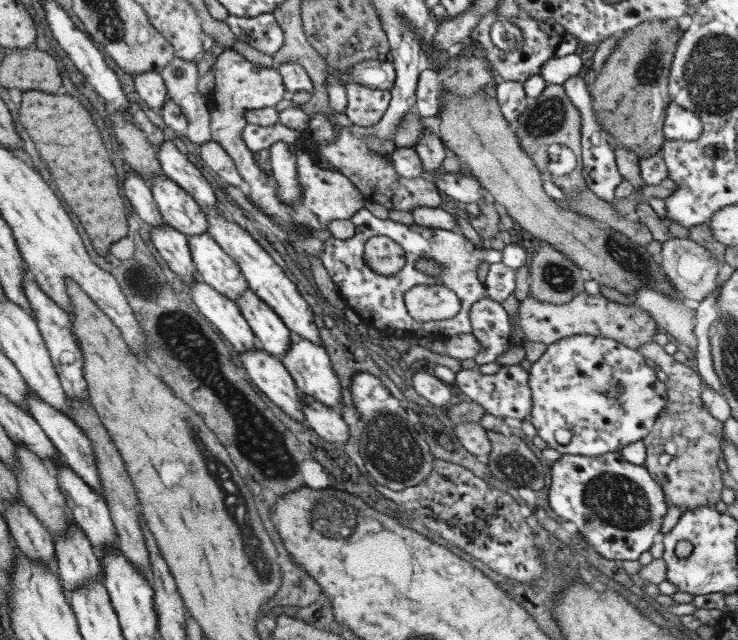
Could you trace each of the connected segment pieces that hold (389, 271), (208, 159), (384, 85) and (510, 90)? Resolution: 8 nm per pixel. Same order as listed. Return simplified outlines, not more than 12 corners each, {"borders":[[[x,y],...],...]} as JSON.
{"borders":[[[388,236],[364,244],[364,261],[380,276],[406,264],[404,249]],[[218,142],[201,144],[198,157],[226,184],[249,192],[232,158]],[[364,60],[348,69],[353,83],[394,90],[395,68]],[[521,83],[496,84],[495,99],[509,122],[530,102]]]}

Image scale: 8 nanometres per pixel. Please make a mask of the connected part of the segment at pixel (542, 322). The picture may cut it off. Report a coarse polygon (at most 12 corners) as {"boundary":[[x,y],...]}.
{"boundary":[[601,293],[566,304],[528,296],[517,325],[526,340],[608,337],[637,350],[661,331],[636,304]]}

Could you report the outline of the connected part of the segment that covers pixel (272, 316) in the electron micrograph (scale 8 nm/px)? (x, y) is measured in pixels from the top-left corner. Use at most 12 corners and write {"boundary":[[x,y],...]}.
{"boundary":[[252,289],[235,304],[259,347],[281,360],[295,335]]}

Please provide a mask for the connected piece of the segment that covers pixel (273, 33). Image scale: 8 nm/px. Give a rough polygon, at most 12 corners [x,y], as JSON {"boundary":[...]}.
{"boundary":[[273,13],[232,14],[237,39],[271,57],[284,45]]}

